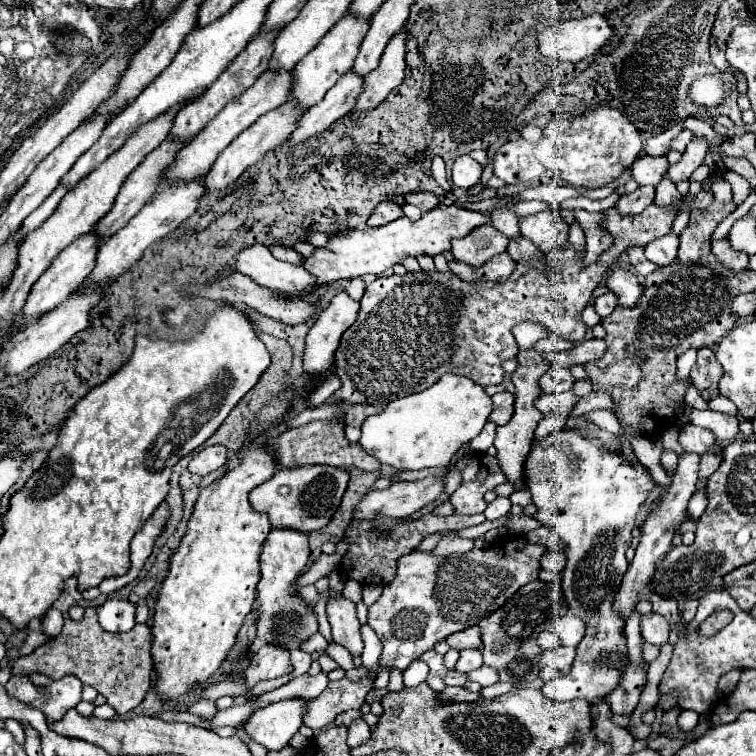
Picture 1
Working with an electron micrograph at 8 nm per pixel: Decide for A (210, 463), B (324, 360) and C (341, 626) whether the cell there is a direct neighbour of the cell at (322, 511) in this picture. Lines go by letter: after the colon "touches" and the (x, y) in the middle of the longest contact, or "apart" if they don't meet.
A: apart
B: apart
C: apart

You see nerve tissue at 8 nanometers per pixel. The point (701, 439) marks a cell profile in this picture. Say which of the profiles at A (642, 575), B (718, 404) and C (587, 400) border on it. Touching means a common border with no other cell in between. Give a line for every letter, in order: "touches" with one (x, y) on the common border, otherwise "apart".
A: touches (693, 452)
B: apart
C: apart

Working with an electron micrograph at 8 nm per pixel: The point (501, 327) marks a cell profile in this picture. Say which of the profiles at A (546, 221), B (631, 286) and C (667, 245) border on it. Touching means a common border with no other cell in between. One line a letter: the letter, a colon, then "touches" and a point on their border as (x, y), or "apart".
A: touches (555, 249)
B: touches (607, 273)
C: touches (657, 238)

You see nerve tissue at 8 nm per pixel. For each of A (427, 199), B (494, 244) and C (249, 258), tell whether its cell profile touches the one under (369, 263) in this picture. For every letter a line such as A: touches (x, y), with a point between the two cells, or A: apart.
A: touches (432, 208)
B: touches (466, 234)
C: touches (311, 274)

